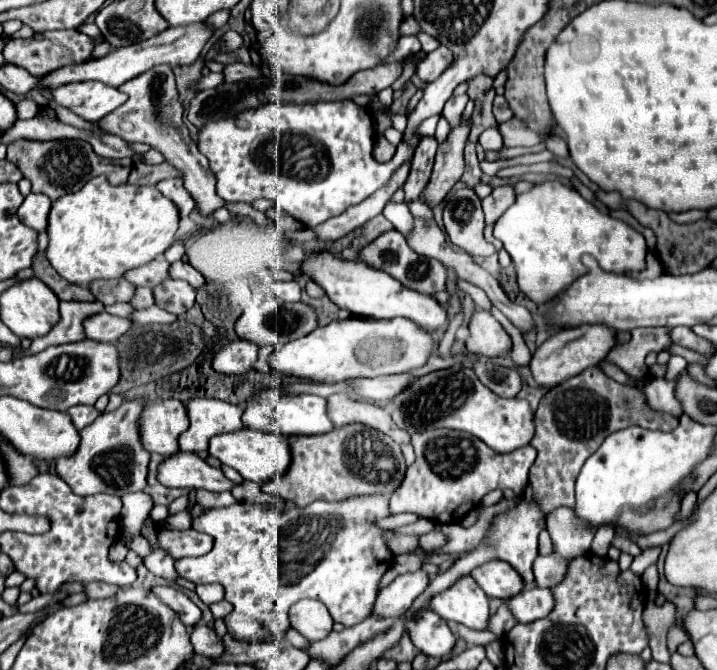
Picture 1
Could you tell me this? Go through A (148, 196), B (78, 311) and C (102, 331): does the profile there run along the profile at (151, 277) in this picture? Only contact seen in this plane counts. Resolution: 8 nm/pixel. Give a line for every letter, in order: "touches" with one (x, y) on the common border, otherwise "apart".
A: touches (143, 264)
B: apart
C: apart

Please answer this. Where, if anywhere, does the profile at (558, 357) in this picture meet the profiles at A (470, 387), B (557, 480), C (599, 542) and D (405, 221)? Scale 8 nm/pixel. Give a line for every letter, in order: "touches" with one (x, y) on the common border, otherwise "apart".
A: apart
B: touches (571, 377)
C: apart
D: apart

